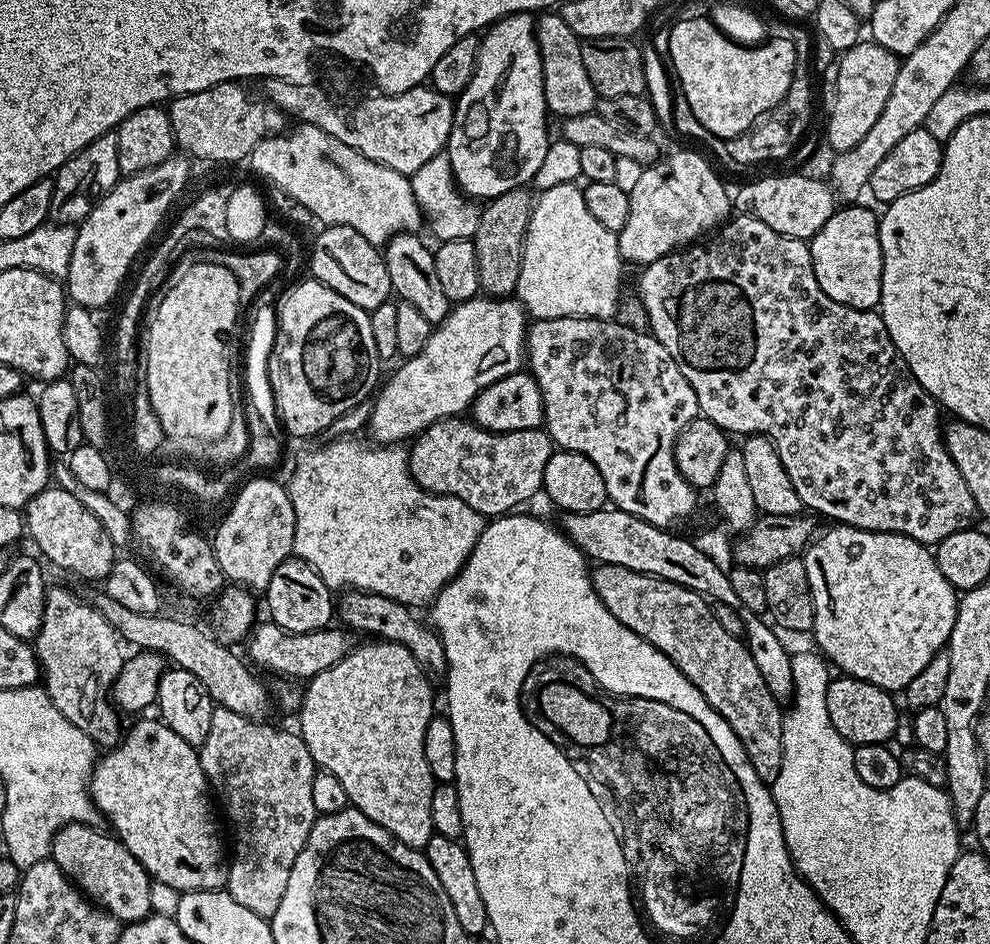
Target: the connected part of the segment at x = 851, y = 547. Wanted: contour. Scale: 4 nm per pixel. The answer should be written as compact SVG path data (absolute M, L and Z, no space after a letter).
M836 524L829 532L822 532L809 543L802 556L806 566L806 578L810 578L810 590L814 598L814 626L811 635L816 636L815 647L823 653L829 665L836 667L837 664L843 675L852 676L862 682L870 682L893 694L903 693L904 687L914 682L914 678L928 665L930 658L945 651L956 621L957 589L952 588L950 582L946 582L946 578L942 578L942 570L938 570L935 555L914 538L900 536L897 532L867 532L861 528L850 528L846 524Z

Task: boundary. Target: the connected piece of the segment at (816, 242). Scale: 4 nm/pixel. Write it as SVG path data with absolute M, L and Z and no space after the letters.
M840 206L836 213L818 230L818 234L812 237L810 247L812 249L812 261L814 262L814 274L818 278L818 286L834 298L834 302L842 302L851 308L875 309L880 302L882 290L882 246L880 245L880 222L877 213L872 213L868 208L856 208L860 206Z

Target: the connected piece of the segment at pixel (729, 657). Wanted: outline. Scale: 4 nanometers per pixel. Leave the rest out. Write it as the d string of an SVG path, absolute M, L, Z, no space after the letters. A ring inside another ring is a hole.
M596 564L591 569L590 575L592 577L592 589L598 594L602 606L606 606L606 610L610 610L610 614L614 614L614 618L618 618L618 622L622 622L622 626L626 626L631 632L638 634L646 642L650 642L650 646L654 646L659 652L666 654L666 658L670 658L674 662L674 666L678 666L678 670L682 670L682 674L686 674L688 681L694 686L698 686L702 698L706 698L706 702L710 702L714 711L728 723L730 730L734 730L738 742L742 742L742 750L746 750L746 758L750 758L750 766L754 766L754 774L758 774L758 778L762 778L764 784L772 785L778 778L778 770L782 770L782 730L784 729L785 713L782 711L782 706L774 698L774 694L770 694L770 690L766 690L766 682L762 682L762 674L758 674L758 666L754 662L754 658L750 658L747 643L741 637L726 634L726 630L722 630L718 618L714 618L712 604L705 597L699 596L698 593L686 586L666 582L657 576L647 576L641 572L626 570L626 566L610 566L609 564Z

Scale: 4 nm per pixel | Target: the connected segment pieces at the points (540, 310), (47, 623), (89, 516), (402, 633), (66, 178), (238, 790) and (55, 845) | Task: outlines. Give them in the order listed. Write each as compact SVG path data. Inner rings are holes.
M575 183L550 186L550 190L535 197L532 206L520 286L514 296L523 304L525 313L537 320L567 316L611 320L622 304L617 233L606 230L591 216L583 191L576 187Z
M49 587L44 593L44 613L42 614L42 626L38 630L38 634L34 638L34 647L36 656L40 660L40 670L42 673L42 687L48 693L50 702L54 702L54 706L58 706L58 710L64 715L69 722L74 722L74 726L78 726L78 730L82 730L82 734L86 734L101 749L111 750L120 743L122 739L122 727L120 728L121 713L115 704L112 703L110 697L112 695L112 683L118 678L120 667L123 666L126 659L125 653L120 653L122 649L121 641L116 635L116 631L110 626L110 622L106 622L106 618L102 618L102 614L98 614L98 610L87 599L84 600L80 596L75 596L68 588L52 588Z
M59 486L43 488L23 509L22 515L27 535L32 535L33 542L40 547L39 555L45 561L48 559L84 580L100 582L110 574L112 561L118 556L117 549L102 522L98 522L98 518L94 518L94 514L86 510L78 498L74 498L74 494Z
M348 590L341 596L344 596L341 600L339 597L338 600L338 620L341 625L347 626L353 633L365 632L368 635L365 637L379 638L381 641L400 644L404 648L409 648L420 667L424 669L429 684L433 686L447 685L448 663L446 662L444 644L435 627L429 626L427 623L424 625L412 613L415 611L409 605L398 602L394 598L386 598L382 594L359 590Z
M107 132L94 138L90 146L86 146L77 156L72 156L55 172L52 182L54 194L50 202L51 219L58 224L79 225L80 221L88 217L90 210L94 210L96 203L121 179L116 133Z
M216 706L210 718L210 734L206 734L206 742L202 742L198 749L204 776L218 804L220 799L219 807L222 812L224 807L232 823L232 832L236 835L236 857L233 860L231 857L227 865L226 891L234 898L234 902L265 918L271 918L278 910L282 894L286 894L286 882L290 882L290 870L294 870L294 862L306 846L318 815L313 797L314 778L318 769L306 742L295 731L283 732L270 725Z
M68 824L52 841L50 858L93 905L103 908L121 922L145 920L152 912L150 890L153 881L121 840L100 830L90 824Z

